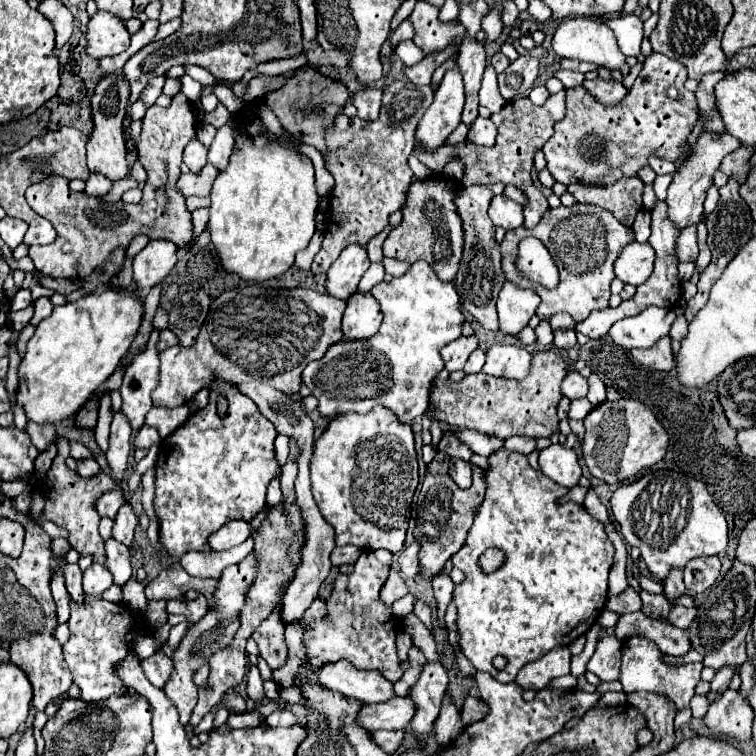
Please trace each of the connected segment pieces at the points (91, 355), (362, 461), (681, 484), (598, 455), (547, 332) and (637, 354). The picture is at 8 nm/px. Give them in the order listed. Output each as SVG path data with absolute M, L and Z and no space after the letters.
M104 290L100 294L90 292L76 302L56 306L52 316L44 318L36 326L36 332L28 342L28 350L18 366L18 390L12 402L16 406L22 406L26 418L38 424L56 424L74 416L82 408L82 404L98 390L98 386L118 368L138 332L142 314L142 302L134 300L132 296L120 296L112 290Z
M382 404L368 414L346 412L334 416L316 440L310 462L312 494L324 518L336 530L336 544L354 544L362 550L402 550L412 496L418 486L418 462L410 424L396 418Z
M652 470L642 478L638 478L636 482L620 486L612 494L610 506L616 522L620 524L622 538L630 546L636 546L642 552L642 558L650 574L658 580L666 580L670 570L684 568L686 562L696 556L718 556L728 546L728 522L722 510L714 504L712 496L706 490L706 484L686 474L672 472L672 470Z
M622 398L616 402L604 402L596 406L586 418L586 436L582 442L582 454L592 476L602 482L616 484L638 474L642 468L648 468L664 458L668 448L668 432L654 418L654 414L638 400Z
M546 320L546 322L540 322L540 324L536 326L536 330L540 330L540 344L542 344L542 346L548 346L548 344L552 344L554 330L550 328L548 320Z
M670 336L660 338L652 348L638 350L632 348L630 354L650 370L672 370L674 368L674 352L670 346Z

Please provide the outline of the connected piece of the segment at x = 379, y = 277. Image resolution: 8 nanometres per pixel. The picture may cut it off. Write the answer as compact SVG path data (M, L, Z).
M376 262L376 264L372 264L370 268L368 268L368 272L362 276L362 280L360 280L360 284L358 284L358 290L372 290L376 284L380 284L382 280L384 280L384 276L386 276L386 272L384 272L384 266L380 264L380 262Z

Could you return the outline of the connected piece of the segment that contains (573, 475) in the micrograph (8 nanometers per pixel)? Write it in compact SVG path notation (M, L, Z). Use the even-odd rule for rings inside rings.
M550 444L548 448L544 448L540 452L540 470L542 470L544 476L548 476L550 480L554 480L556 484L566 486L566 488L576 486L580 476L582 476L582 466L580 466L576 450L574 448L566 448L564 444Z

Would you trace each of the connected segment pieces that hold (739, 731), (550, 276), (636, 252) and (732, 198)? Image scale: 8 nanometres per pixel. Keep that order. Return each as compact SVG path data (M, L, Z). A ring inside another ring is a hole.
M728 690L716 702L710 704L704 716L704 728L716 738L728 738L736 742L750 740L752 734L752 706L738 692Z
M532 236L518 244L516 268L524 278L542 288L556 288L560 282L560 272L550 250Z
M634 240L622 248L620 256L614 262L614 272L624 284L640 286L652 274L652 266L654 266L652 246L648 242L640 244Z
M730 178L724 186L720 186L720 188L718 188L718 190L720 190L718 206L716 206L716 210L706 218L706 226L708 226L708 246L710 246L710 250L712 250L712 262L710 262L710 266L700 274L698 294L686 302L684 316L686 316L688 322L690 322L690 320L696 316L696 312L706 304L712 284L722 276L722 272L724 272L724 268L728 266L728 262L738 254L738 250L740 250L740 248L750 240L750 236L752 236L754 220L752 220L752 216L750 216L748 204L740 198L738 188L740 188L740 182L738 182L736 178Z

